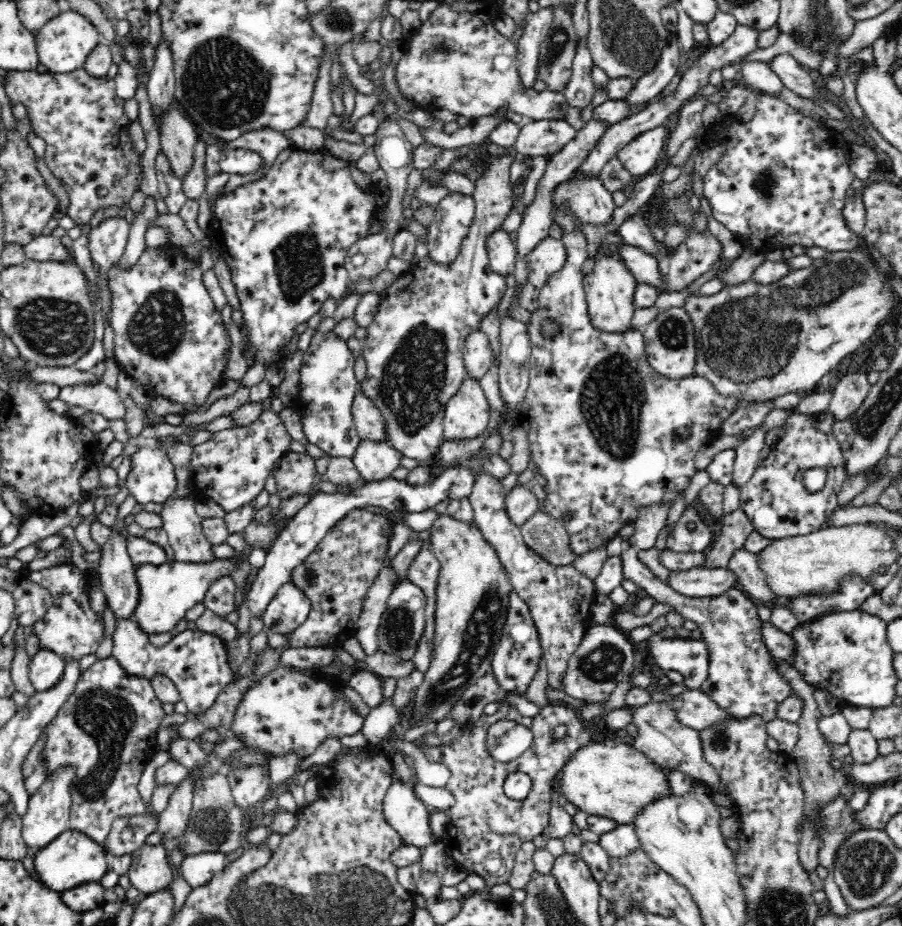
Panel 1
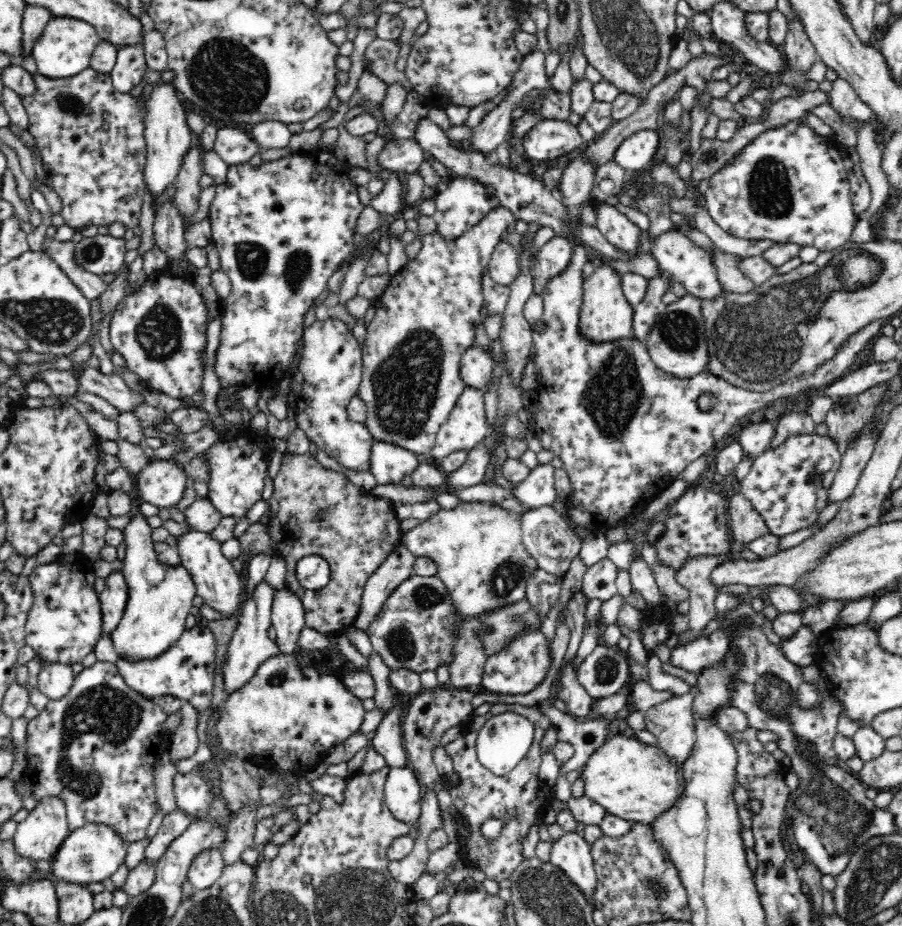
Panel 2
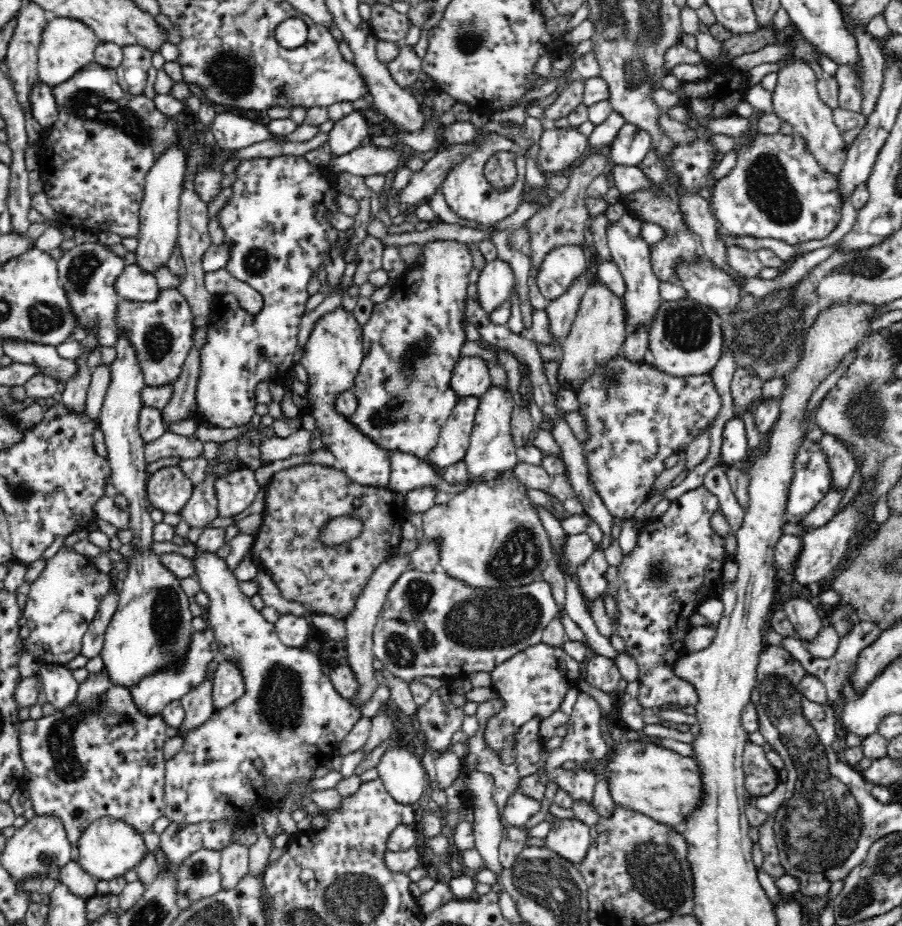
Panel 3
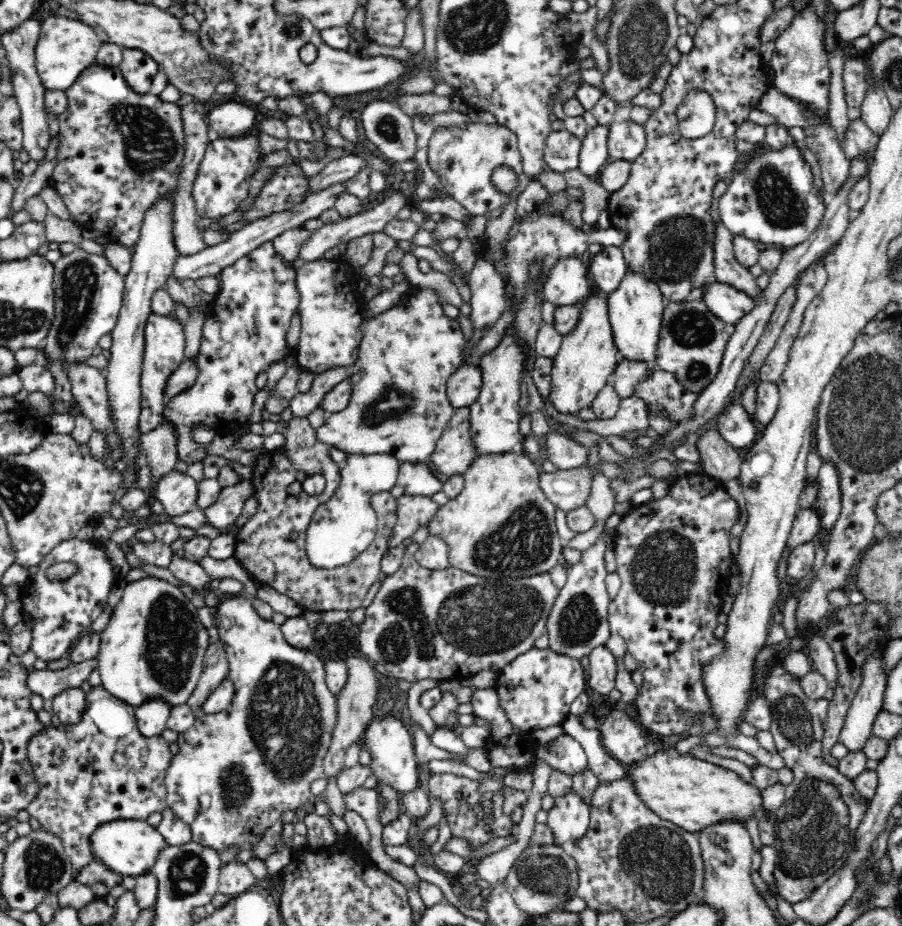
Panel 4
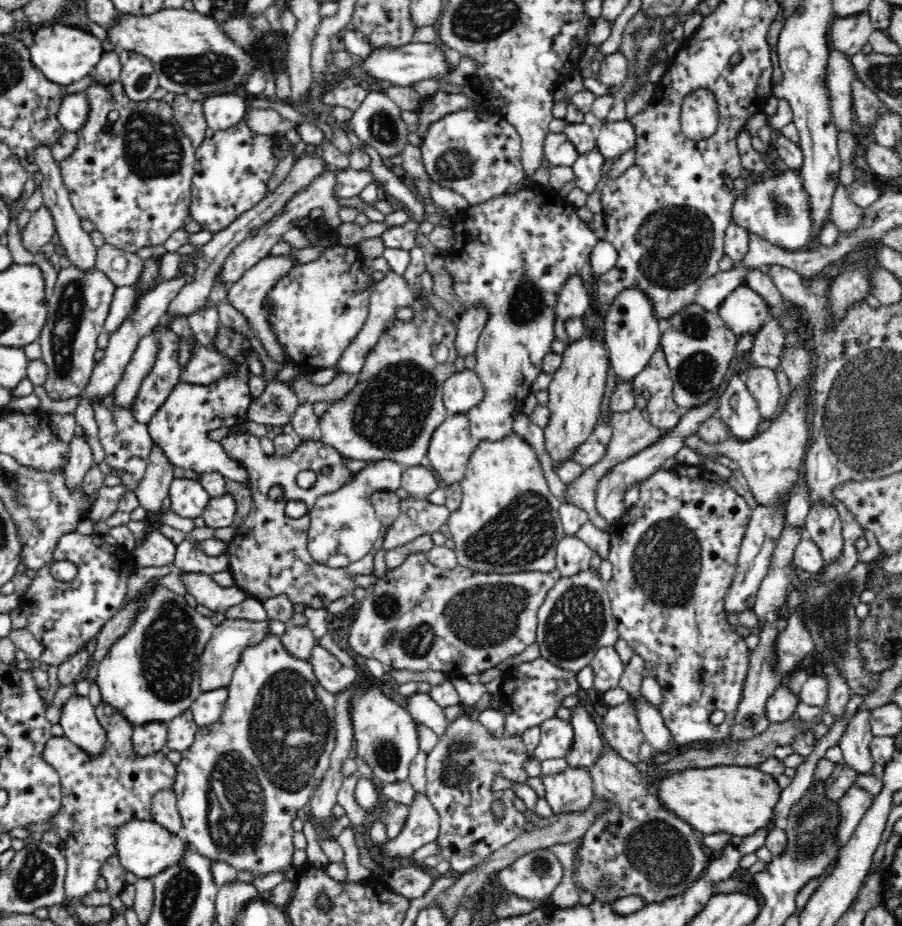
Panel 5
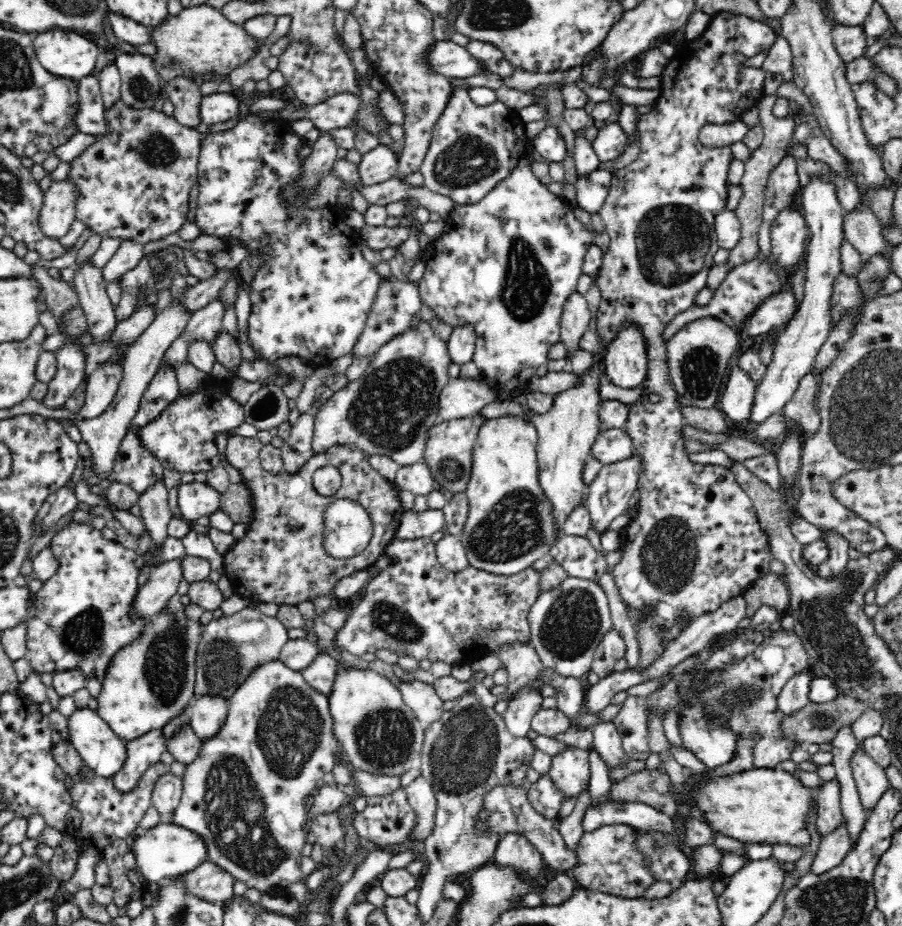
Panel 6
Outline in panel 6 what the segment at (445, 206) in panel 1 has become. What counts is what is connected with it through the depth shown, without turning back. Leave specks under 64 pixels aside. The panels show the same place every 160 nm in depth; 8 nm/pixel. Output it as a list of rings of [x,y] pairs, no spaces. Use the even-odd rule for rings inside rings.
[[[456,90],[436,122],[430,146],[419,170],[429,190],[450,197],[456,205],[477,204],[516,168],[519,160],[529,150],[530,142],[526,136],[525,124],[516,109],[506,108],[502,102],[496,101],[485,107],[478,106],[472,102],[468,91]]]

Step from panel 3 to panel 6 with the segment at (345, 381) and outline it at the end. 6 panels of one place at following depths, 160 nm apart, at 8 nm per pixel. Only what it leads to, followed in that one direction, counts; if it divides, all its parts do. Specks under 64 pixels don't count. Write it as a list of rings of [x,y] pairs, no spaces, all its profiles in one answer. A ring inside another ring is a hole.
[[[255,114],[249,115],[244,120],[237,122],[234,128],[230,130],[224,130],[222,132],[208,133],[206,136],[202,136],[200,142],[199,158],[197,164],[197,176],[196,182],[198,183],[198,201],[196,202],[196,218],[195,224],[204,230],[207,234],[213,234],[214,236],[226,236],[227,238],[238,238],[238,240],[244,240],[244,248],[252,247],[252,252],[264,252],[264,254],[270,254],[271,258],[264,266],[262,266],[257,274],[249,284],[250,288],[250,300],[251,300],[251,314],[249,318],[250,327],[250,346],[255,350],[259,350],[263,358],[273,361],[277,358],[284,356],[297,356],[303,360],[303,364],[313,369],[319,368],[326,364],[330,364],[333,360],[344,356],[351,352],[354,344],[360,339],[364,326],[366,324],[366,318],[368,318],[368,312],[374,302],[374,296],[376,296],[376,290],[382,282],[382,278],[376,273],[375,265],[368,262],[363,256],[362,248],[363,242],[357,227],[352,227],[345,222],[345,209],[338,209],[336,206],[331,208],[320,208],[320,210],[307,210],[305,208],[297,209],[297,204],[287,208],[283,202],[281,202],[281,193],[283,189],[289,184],[292,178],[298,176],[300,172],[300,159],[296,152],[300,150],[300,144],[304,143],[304,139],[299,138],[290,128],[290,124],[285,123],[282,119],[270,120],[270,122],[263,122],[260,118],[257,118]],[[338,498],[324,508],[323,548],[335,560],[360,556],[375,528],[368,511],[351,498]]]

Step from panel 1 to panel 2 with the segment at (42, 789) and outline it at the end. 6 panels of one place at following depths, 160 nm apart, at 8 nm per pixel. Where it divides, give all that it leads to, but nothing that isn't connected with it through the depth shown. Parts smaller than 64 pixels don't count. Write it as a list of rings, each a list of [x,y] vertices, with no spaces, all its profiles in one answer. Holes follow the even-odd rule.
[[[57,796],[40,798],[28,817],[17,824],[13,835],[20,856],[32,860],[52,860],[68,836],[67,809]]]

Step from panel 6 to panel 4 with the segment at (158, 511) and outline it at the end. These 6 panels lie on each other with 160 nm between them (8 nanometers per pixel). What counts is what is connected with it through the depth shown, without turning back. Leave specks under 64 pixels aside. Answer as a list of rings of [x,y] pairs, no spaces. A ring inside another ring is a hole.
[[[171,420],[160,423],[153,431],[142,434],[141,452],[146,454],[148,465],[153,474],[153,484],[147,492],[156,488],[156,482],[164,473],[170,472],[179,459],[177,449],[177,430]]]

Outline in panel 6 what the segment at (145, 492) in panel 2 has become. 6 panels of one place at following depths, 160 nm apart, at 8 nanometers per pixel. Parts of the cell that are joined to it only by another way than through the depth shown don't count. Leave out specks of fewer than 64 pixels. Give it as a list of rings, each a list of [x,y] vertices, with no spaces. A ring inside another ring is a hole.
[[[192,481],[177,486],[177,504],[181,517],[186,521],[194,521],[202,516],[210,516],[220,509],[221,494],[212,485]]]

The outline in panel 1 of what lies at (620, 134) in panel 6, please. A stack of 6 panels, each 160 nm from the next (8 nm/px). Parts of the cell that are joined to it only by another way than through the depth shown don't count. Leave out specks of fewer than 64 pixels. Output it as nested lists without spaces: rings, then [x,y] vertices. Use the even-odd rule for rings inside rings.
[[[662,125],[642,132],[620,149],[617,157],[632,176],[650,174],[656,168],[656,162],[666,144],[668,130]]]

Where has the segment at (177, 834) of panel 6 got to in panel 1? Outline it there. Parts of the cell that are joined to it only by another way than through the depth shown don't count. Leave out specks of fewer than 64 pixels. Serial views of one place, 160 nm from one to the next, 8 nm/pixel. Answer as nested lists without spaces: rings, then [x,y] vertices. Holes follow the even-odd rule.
[[[71,828],[34,854],[33,867],[37,875],[36,880],[48,889],[61,893],[92,880],[99,881],[109,869],[106,858],[101,843],[96,843],[84,833]]]

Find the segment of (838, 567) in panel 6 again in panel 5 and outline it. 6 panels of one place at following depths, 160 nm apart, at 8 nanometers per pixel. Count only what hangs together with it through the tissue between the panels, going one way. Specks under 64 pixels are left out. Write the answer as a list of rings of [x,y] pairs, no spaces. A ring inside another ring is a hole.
[[[814,502],[805,518],[805,529],[821,551],[824,563],[832,564],[843,552],[842,521],[835,506]]]

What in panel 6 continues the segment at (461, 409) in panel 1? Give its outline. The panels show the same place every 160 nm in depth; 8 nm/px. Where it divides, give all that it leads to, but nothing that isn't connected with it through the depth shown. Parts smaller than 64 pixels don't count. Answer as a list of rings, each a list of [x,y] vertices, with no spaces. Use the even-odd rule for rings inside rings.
[[[472,417],[441,421],[429,430],[423,461],[429,466],[433,479],[448,492],[465,492],[470,480],[472,451],[477,440],[478,429]]]

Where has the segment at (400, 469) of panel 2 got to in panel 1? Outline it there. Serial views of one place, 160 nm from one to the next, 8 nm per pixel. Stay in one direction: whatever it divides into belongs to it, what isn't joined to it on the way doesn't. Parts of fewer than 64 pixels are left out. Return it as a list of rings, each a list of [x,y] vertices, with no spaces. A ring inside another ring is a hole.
[[[361,440],[351,459],[366,482],[387,479],[400,466],[403,454],[386,443]]]

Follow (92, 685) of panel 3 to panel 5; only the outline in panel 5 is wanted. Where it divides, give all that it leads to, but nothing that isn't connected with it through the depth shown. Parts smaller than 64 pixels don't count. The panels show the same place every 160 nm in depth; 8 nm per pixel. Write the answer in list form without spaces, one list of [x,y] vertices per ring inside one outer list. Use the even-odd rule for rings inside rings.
[[[103,698],[94,708],[96,719],[106,731],[106,744],[98,754],[89,754],[77,744],[63,736],[53,736],[46,742],[42,750],[42,759],[56,769],[60,777],[60,804],[58,813],[46,820],[50,831],[56,833],[62,840],[62,848],[67,860],[65,874],[65,896],[82,901],[83,896],[96,889],[96,880],[100,877],[100,868],[107,858],[115,854],[114,828],[130,822],[130,820],[149,819],[152,815],[152,797],[162,789],[172,789],[176,778],[176,765],[160,750],[140,756],[135,752],[131,741],[133,724],[113,706],[104,702]]]

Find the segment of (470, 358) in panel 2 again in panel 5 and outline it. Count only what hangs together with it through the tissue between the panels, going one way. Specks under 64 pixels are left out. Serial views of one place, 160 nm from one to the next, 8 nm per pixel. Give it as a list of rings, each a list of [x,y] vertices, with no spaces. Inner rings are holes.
[[[464,369],[444,381],[443,402],[449,416],[465,414],[482,402],[484,385],[473,370]]]

